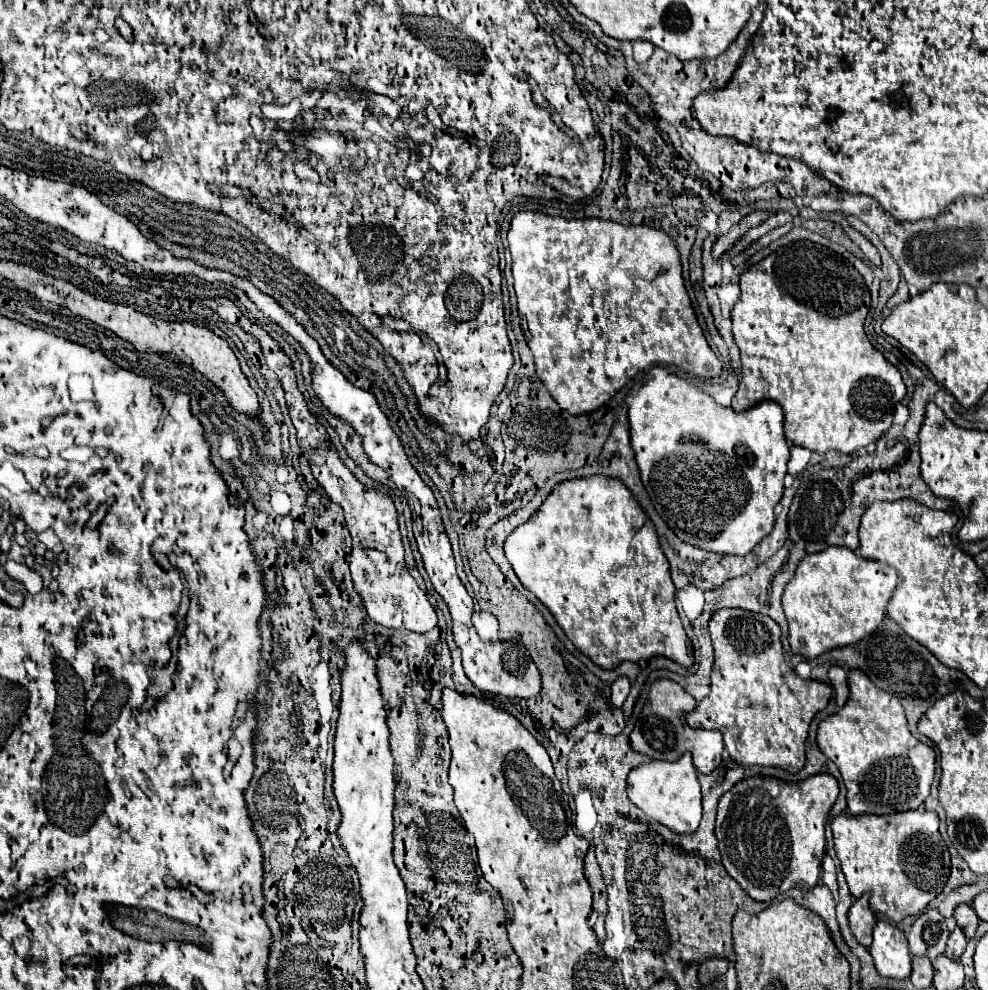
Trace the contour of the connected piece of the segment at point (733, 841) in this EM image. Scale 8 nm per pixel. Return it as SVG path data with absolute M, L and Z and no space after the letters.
M823 772L809 776L797 784L783 784L775 778L745 778L735 784L717 806L717 824L715 836L719 840L721 862L727 874L753 898L761 902L769 902L789 888L811 890L819 882L819 868L825 856L825 822L831 806L835 804L839 794L837 780Z

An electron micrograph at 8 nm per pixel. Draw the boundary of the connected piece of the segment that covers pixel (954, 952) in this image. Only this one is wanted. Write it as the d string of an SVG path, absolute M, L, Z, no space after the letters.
M955 928L955 930L949 934L945 956L947 956L947 958L951 958L951 960L959 960L959 956L961 956L961 954L963 954L963 950L965 950L965 944L967 944L965 934L963 934L959 928Z

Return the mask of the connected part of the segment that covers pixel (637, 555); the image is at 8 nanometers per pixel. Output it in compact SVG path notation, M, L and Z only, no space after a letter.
M591 476L557 484L543 506L507 536L505 556L521 584L549 608L575 648L597 666L613 670L625 660L641 662L653 656L665 656L681 666L693 664L693 650L675 608L675 586L655 526L623 482Z

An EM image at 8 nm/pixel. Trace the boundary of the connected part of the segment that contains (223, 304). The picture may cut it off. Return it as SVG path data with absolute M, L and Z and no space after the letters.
M227 298L205 299L207 307L214 310L218 315L230 324L241 324L242 312Z

